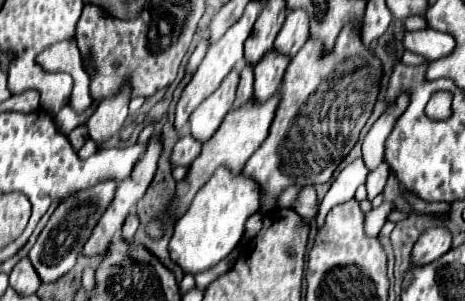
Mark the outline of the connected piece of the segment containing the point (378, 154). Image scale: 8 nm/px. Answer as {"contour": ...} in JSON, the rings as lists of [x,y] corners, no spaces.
{"contour":[[[400,95],[392,107],[386,109],[386,115],[380,115],[378,121],[372,125],[368,135],[362,141],[362,158],[368,169],[378,167],[384,161],[384,146],[386,137],[390,135],[396,119],[408,105],[408,95]]]}

